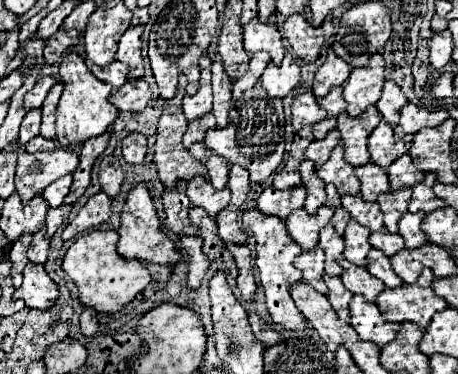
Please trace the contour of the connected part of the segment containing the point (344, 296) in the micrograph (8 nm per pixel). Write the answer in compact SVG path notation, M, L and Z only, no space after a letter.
M323 276L325 278L325 284L327 284L327 288L329 288L329 294L327 294L327 298L329 298L329 302L331 302L331 306L335 308L335 312L337 312L337 316L343 320L343 322L351 322L351 314L349 314L349 302L351 302L351 298L353 298L353 294L343 286L343 282L341 282L341 278L333 278L333 276Z

